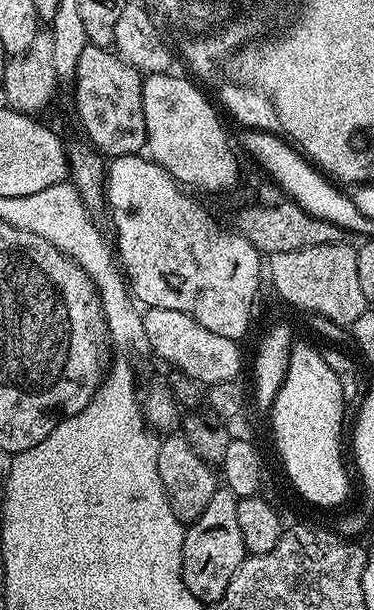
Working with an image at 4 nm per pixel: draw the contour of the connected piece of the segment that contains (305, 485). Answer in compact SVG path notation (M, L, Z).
M295 341L289 353L288 371L285 373L284 383L269 410L271 417L271 431L275 434L275 447L279 450L279 459L283 462L283 471L289 482L295 486L295 491L307 503L315 507L333 507L339 509L344 506L347 494L353 489L353 479L349 473L349 463L345 458L345 429L343 433L343 404L345 398L341 381L336 373L329 369L325 357L319 347L311 343Z

